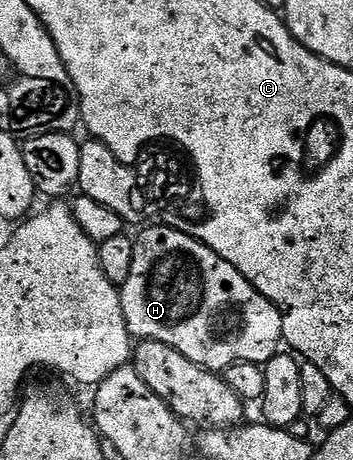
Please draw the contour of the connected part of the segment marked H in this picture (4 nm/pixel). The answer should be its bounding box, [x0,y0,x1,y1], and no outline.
[119,224,283,372]

